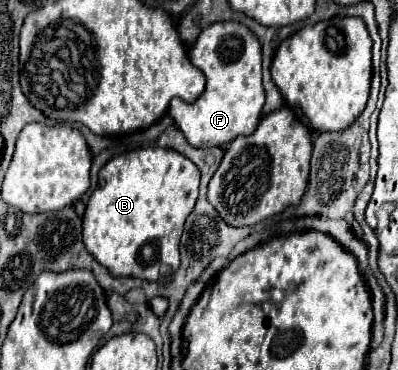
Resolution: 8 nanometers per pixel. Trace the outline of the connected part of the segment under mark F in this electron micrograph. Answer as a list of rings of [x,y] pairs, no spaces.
[[[235,21],[213,23],[201,31],[195,47],[189,51],[189,59],[195,67],[205,71],[207,87],[193,103],[173,99],[169,105],[169,113],[185,139],[193,147],[205,149],[225,145],[239,135],[253,133],[265,105],[265,89],[261,83],[261,43],[255,33]]]

